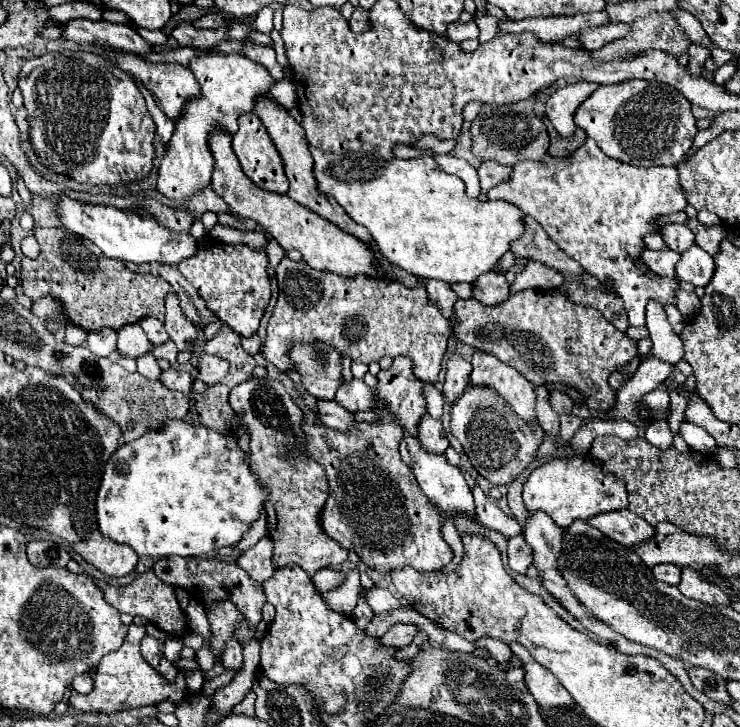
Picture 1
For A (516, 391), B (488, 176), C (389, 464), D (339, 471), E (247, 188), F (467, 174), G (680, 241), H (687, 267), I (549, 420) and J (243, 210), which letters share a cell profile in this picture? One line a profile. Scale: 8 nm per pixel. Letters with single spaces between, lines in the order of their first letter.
A
B
C D
E J
F
G
H
I

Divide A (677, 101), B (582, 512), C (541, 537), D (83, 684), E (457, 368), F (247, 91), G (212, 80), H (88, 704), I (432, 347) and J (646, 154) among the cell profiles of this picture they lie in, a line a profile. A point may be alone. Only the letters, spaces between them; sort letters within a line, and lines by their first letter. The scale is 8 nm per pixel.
A J
B
C
D
E
F G
H
I

